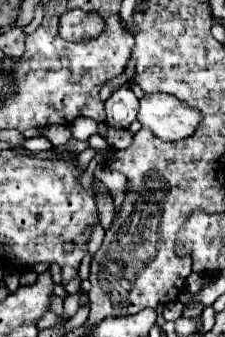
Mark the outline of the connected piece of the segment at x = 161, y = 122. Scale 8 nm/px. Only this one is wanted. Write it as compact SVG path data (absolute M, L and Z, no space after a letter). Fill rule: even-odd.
M152 93L140 99L138 121L162 141L178 141L194 133L202 113L166 93Z

